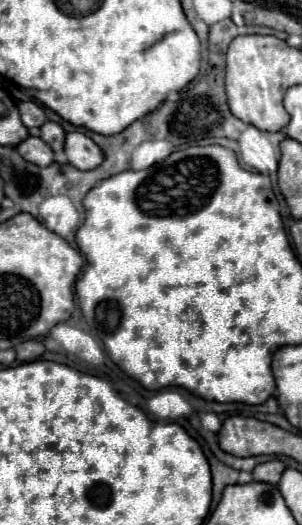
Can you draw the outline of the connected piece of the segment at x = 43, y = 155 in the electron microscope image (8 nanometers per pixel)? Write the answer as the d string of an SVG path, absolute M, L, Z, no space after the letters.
M28 136L24 142L20 142L18 146L16 146L16 150L18 150L18 154L24 158L24 160L28 160L28 162L32 162L32 164L36 164L36 166L50 166L52 162L54 162L54 152L52 152L52 148L42 140L42 138L38 138L38 136Z

